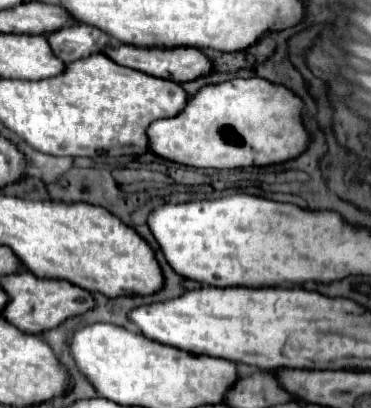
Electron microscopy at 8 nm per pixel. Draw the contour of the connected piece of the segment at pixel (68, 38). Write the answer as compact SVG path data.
M74 24L70 28L52 32L48 36L48 42L54 54L66 64L72 60L80 60L80 58L104 52L106 46L112 44L108 34L88 24Z

